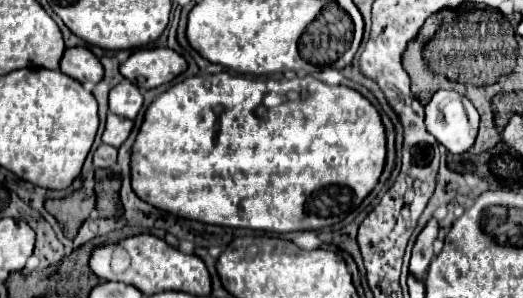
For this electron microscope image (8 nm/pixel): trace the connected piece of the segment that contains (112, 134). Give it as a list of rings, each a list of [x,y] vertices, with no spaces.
[[[108,113],[108,121],[106,121],[106,129],[102,133],[102,141],[118,149],[128,139],[132,127],[134,127],[134,123],[130,119],[124,119],[124,117],[118,117],[114,113]]]

